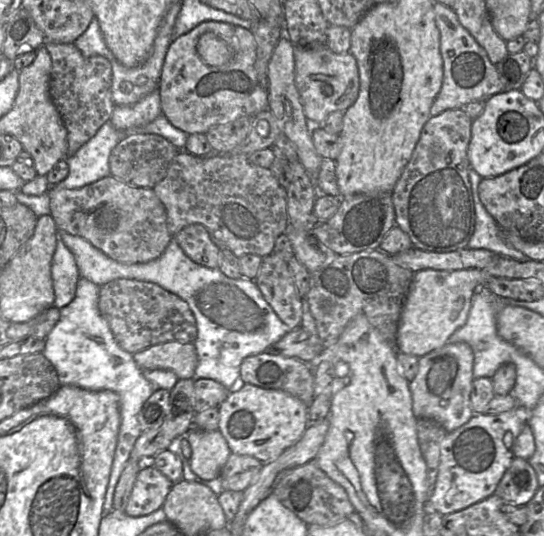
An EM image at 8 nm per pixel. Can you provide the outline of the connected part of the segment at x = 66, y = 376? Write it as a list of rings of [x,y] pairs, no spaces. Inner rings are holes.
[[[79,278],[75,297],[60,309],[60,319],[45,338],[42,354],[56,369],[61,386],[72,385],[91,391],[111,390],[119,396],[121,422],[103,503],[102,512],[105,516],[113,510],[117,482],[136,440],[142,434],[138,414],[155,389],[144,377],[133,354],[119,346],[107,321],[101,315],[98,308],[100,288],[86,278]]]

